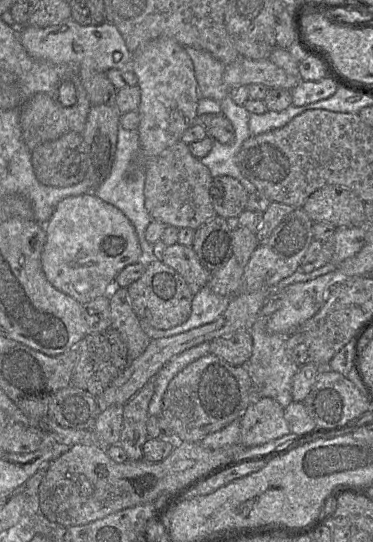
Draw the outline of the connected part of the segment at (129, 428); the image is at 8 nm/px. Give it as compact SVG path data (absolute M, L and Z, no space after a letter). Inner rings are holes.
M148 381L136 395L123 405L123 424L119 444L125 450L128 460L137 461L143 457L143 445L147 440L148 407L154 394L154 381Z

